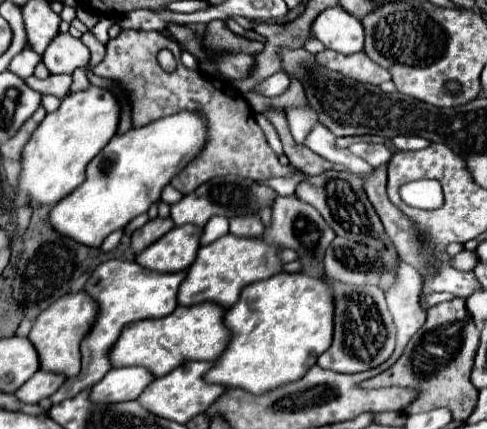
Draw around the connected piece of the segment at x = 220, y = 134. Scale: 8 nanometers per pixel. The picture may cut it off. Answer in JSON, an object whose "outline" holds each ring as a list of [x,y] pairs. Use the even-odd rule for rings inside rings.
{"outline":[[[122,30],[118,38],[106,44],[104,60],[92,68],[92,72],[100,78],[108,78],[118,84],[132,106],[132,126],[140,128],[158,118],[166,118],[178,112],[196,112],[206,118],[208,140],[200,154],[188,162],[188,166],[176,174],[170,184],[182,194],[194,192],[202,182],[208,182],[216,176],[238,174],[252,180],[268,180],[276,176],[290,176],[296,172],[294,166],[284,166],[278,162],[278,156],[268,146],[260,126],[254,120],[254,112],[240,90],[234,90],[228,80],[212,78],[198,70],[188,70],[180,64],[180,46],[160,32],[144,32],[144,30]],[[168,48],[176,58],[176,70],[166,72],[160,68],[156,54]]]}

